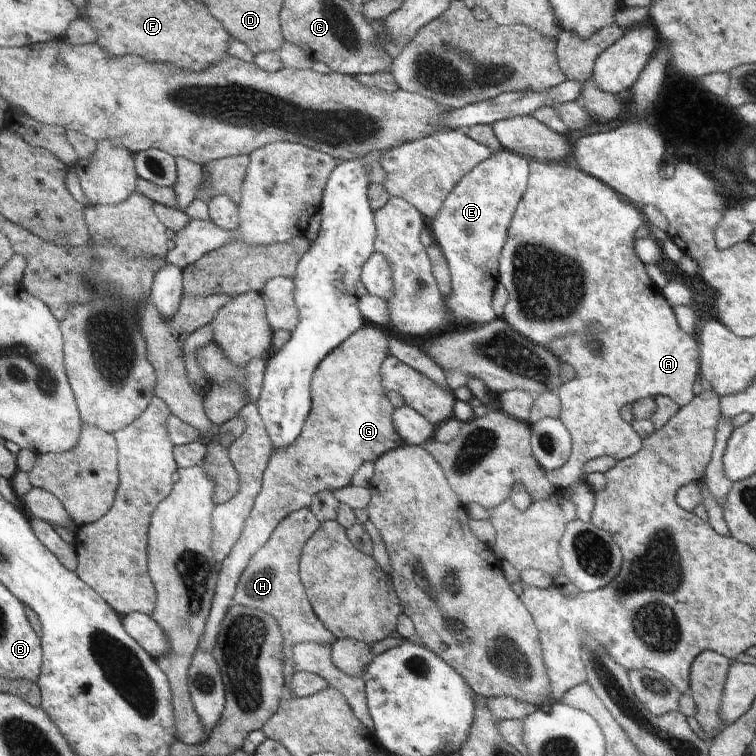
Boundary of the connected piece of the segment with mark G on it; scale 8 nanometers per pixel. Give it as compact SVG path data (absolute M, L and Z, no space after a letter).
M365 324L352 336L349 336L338 348L335 348L316 367L311 380L311 411L304 421L298 438L286 448L276 449L269 458L266 470L261 478L260 492L255 496L251 513L245 520L242 534L237 538L230 554L221 564L211 609L205 622L205 629L199 640L199 649L210 652L216 644L220 625L228 609L234 604L233 594L240 575L250 562L250 557L265 542L268 542L272 531L292 512L308 509L316 493L333 491L350 485L350 480L364 462L374 464L380 455L394 450L403 444L401 436L393 425L395 407L387 397L382 384L380 367L389 355L389 335L373 324Z

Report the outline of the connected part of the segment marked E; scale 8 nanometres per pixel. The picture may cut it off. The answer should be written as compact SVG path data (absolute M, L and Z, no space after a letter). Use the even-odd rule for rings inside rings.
M504 149L480 161L448 193L440 212L430 222L435 242L443 250L451 274L452 290L445 298L445 307L455 325L479 327L492 322L497 316L492 309L492 293L498 282L499 258L506 242L516 205L523 197L529 181L529 161L526 157Z

